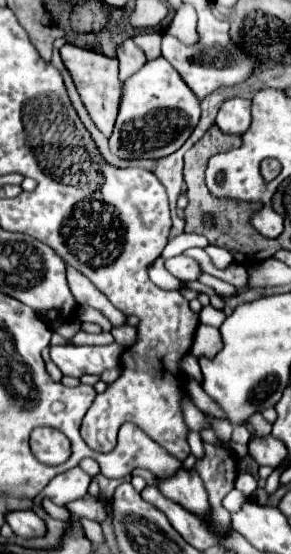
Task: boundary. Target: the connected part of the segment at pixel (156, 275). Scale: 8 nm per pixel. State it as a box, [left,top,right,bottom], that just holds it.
[149,257,181,289]

